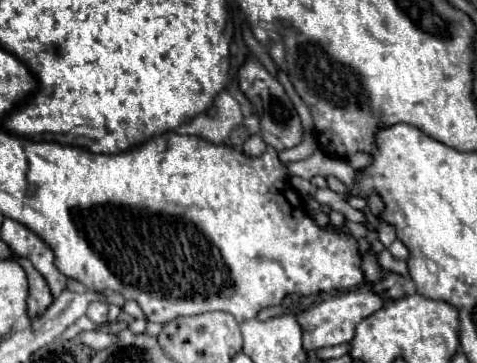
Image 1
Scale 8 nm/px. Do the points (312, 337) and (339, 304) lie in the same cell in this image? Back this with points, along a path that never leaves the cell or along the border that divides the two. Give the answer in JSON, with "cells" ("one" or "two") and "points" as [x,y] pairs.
{"cells":"one","points":[[329,326]]}

